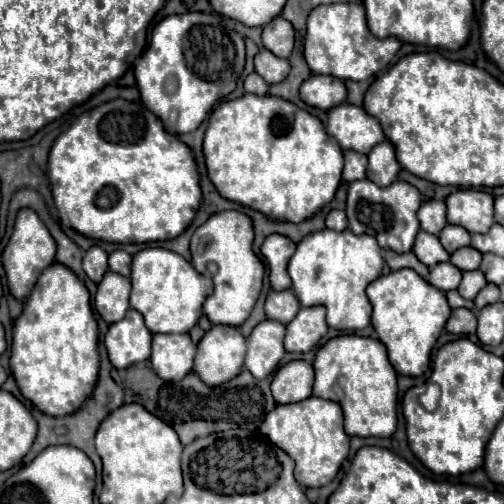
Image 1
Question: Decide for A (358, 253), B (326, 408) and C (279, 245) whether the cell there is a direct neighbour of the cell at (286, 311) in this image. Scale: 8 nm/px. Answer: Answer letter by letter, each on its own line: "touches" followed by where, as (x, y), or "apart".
A: touches (296, 297)
B: apart
C: touches (280, 289)

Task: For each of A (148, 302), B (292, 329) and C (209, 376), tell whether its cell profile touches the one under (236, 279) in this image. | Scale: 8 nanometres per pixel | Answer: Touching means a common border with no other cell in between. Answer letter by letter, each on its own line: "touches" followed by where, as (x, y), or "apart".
A: touches (210, 280)
B: apart
C: touches (226, 324)

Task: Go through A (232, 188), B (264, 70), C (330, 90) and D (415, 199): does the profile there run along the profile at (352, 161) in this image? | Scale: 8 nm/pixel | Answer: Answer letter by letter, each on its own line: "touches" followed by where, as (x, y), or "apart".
A: touches (343, 165)
B: apart
C: apart
D: touches (357, 179)

